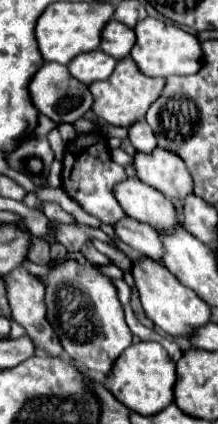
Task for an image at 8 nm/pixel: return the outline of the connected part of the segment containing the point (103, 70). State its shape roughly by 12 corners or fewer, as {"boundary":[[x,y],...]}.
{"boundary":[[100,50],[76,56],[68,70],[90,86],[112,74],[116,60]]}

